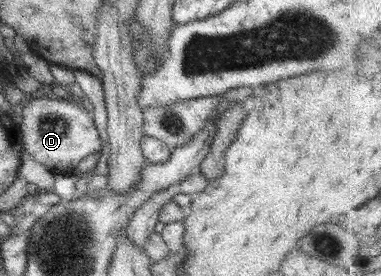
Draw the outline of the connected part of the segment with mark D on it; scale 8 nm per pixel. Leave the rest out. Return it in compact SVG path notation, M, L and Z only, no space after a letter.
M39 98L39 100L27 100L17 108L20 116L18 126L22 150L29 153L31 159L47 167L53 175L66 175L77 172L77 164L85 156L99 152L101 150L101 138L93 125L91 112L82 106L77 106L67 100L49 100L49 98Z

